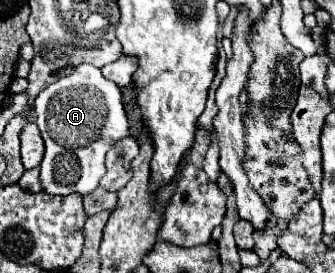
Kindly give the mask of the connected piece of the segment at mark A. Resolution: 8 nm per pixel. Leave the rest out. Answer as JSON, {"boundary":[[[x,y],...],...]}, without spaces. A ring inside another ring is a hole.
{"boundary":[[[79,65],[71,75],[45,87],[35,99],[35,121],[45,141],[45,157],[41,161],[41,187],[49,195],[89,195],[105,175],[105,153],[123,137],[129,135],[127,113],[121,103],[121,87],[101,75],[93,65]]]}

